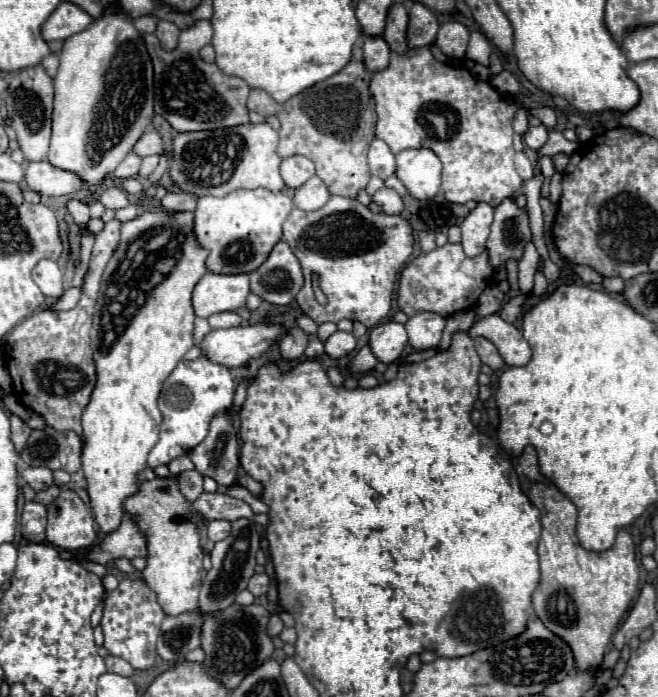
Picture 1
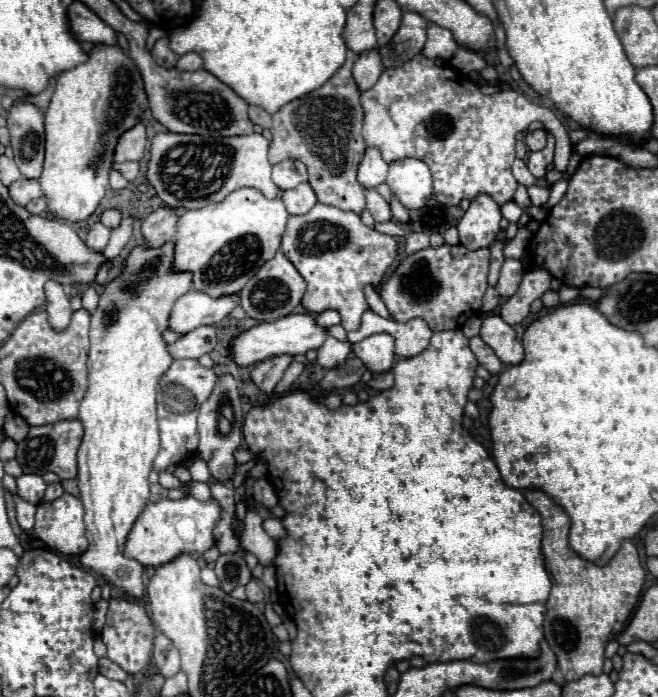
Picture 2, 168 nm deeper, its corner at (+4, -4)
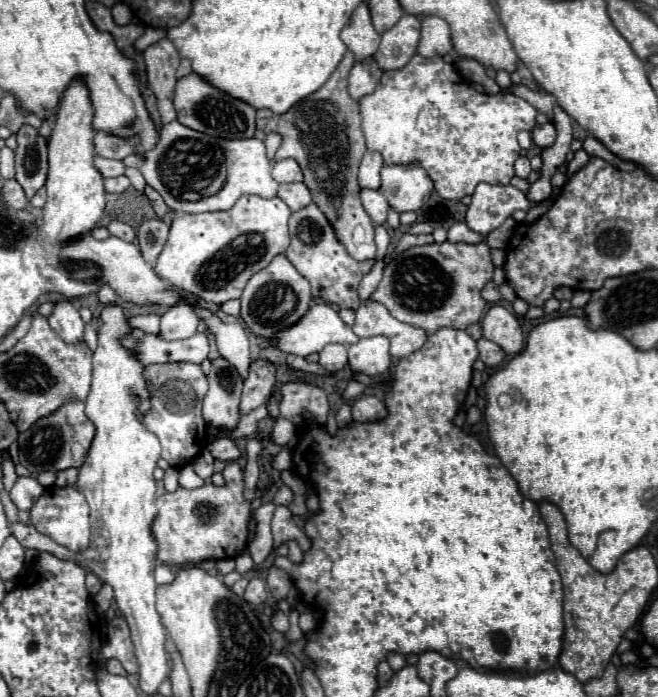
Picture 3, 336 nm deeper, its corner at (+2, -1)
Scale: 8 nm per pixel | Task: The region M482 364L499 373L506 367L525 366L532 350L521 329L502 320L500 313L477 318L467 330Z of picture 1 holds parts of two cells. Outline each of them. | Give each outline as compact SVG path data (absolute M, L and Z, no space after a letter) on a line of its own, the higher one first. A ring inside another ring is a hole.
M500 313L477 318L467 330L467 335L471 339L487 338L497 347L506 367L525 366L532 357L532 350L523 338L521 329L515 327L513 323L502 320Z
M477 337L477 339L474 339L474 348L482 364L487 364L495 373L499 373L506 368L506 364L501 359L497 347L487 338Z

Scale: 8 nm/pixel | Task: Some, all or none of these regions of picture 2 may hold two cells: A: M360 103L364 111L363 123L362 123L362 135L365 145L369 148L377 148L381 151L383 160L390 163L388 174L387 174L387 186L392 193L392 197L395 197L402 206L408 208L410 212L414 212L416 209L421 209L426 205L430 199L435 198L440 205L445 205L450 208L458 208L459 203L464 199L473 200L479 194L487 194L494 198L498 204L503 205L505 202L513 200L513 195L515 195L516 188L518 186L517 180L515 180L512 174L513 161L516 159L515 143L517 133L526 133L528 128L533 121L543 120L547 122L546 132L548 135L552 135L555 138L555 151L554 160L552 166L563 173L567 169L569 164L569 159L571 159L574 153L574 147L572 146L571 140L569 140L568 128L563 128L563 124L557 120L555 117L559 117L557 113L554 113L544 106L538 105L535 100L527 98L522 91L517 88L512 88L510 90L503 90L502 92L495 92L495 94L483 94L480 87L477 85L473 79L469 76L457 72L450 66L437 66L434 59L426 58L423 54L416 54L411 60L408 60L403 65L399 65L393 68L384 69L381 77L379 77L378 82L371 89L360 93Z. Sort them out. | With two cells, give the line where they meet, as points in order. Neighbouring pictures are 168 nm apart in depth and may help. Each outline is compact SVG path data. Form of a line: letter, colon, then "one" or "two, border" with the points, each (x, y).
A: two, border (389, 162), (402, 157), (414, 156), (420, 159), (430, 171), (433, 197)

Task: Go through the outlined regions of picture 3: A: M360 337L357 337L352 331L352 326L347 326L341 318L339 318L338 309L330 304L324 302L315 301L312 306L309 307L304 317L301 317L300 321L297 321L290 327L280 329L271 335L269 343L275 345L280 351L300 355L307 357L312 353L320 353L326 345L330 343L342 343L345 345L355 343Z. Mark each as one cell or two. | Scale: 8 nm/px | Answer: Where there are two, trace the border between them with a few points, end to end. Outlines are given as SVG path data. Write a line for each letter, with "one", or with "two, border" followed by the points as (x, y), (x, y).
A: one

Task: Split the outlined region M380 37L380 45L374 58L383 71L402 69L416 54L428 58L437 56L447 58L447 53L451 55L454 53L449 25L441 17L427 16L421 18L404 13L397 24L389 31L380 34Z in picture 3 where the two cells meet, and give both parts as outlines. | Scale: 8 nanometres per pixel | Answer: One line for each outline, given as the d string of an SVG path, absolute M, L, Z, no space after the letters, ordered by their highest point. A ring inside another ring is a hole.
M404 13L397 24L380 37L375 61L383 71L402 69L417 54L421 41L421 17Z
M441 17L421 18L421 41L417 46L417 54L428 58L447 58L447 53L454 53L448 23Z

